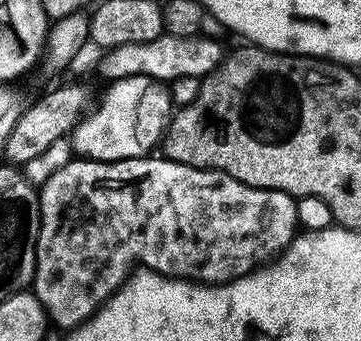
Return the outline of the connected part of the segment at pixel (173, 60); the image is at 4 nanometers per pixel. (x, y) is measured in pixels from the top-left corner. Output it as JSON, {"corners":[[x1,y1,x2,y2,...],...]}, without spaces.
{"corners":[[162,35,147,43,127,43,114,49,106,49,100,56,97,61,97,73,105,83,128,77,152,77,154,81,170,83,169,81,175,80,176,77,194,77,194,79,204,77,219,64,223,49,220,49,215,42,208,41,205,35,196,37]]}

